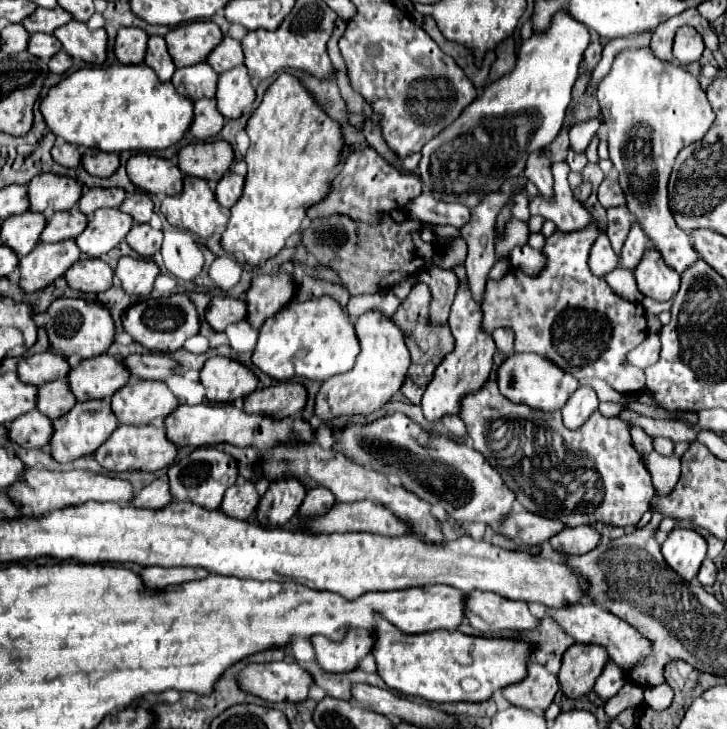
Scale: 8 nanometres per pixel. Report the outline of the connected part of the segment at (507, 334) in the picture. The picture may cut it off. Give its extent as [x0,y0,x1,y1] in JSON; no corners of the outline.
[493,329,513,355]

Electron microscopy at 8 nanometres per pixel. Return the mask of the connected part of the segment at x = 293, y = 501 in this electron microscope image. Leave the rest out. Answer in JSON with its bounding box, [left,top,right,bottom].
[257,479,307,525]

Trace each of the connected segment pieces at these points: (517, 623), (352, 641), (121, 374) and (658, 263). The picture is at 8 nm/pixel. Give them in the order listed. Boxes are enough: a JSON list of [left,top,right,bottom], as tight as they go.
[[465,591,537,633],[311,629,375,673],[69,353,131,401],[633,249,679,301]]

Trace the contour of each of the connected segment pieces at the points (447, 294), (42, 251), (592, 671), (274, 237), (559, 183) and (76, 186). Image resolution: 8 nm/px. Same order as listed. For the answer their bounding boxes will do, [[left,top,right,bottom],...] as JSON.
[[417,267,457,327],[19,239,81,293],[559,645,609,699],[221,71,343,265],[529,161,593,231],[29,173,85,213]]

